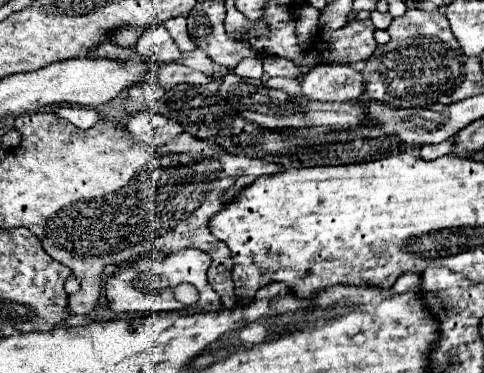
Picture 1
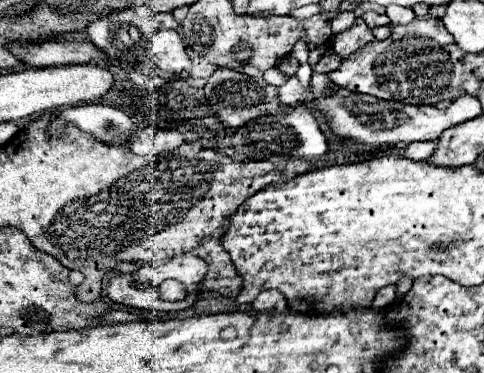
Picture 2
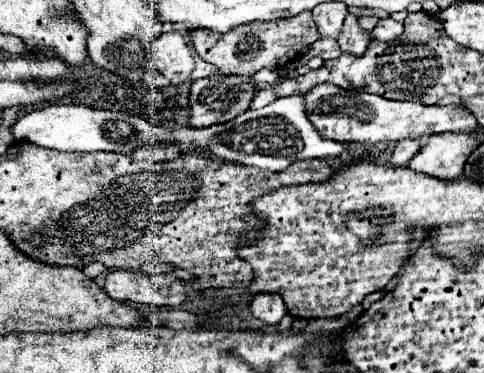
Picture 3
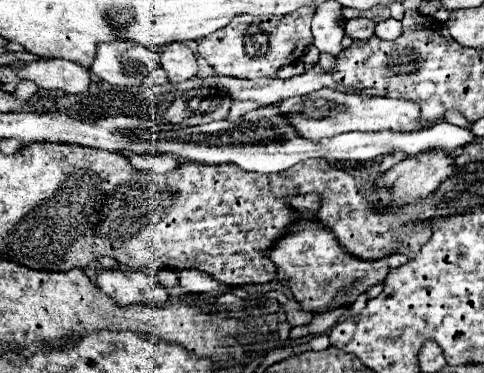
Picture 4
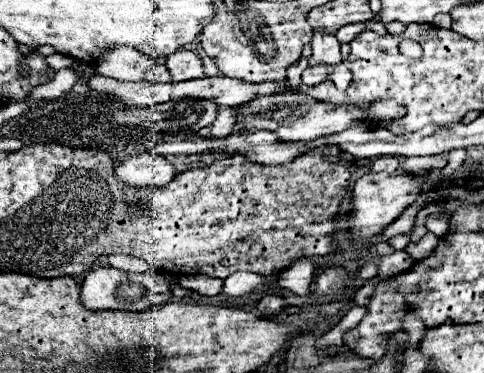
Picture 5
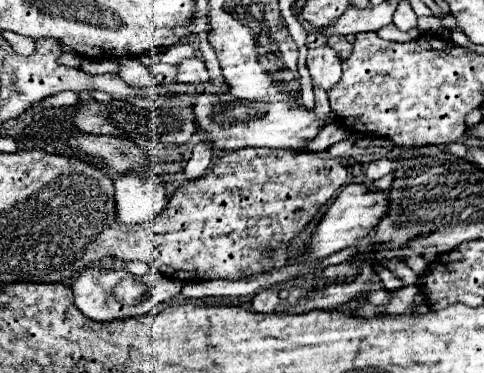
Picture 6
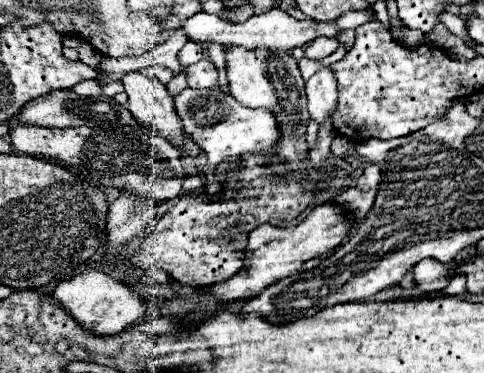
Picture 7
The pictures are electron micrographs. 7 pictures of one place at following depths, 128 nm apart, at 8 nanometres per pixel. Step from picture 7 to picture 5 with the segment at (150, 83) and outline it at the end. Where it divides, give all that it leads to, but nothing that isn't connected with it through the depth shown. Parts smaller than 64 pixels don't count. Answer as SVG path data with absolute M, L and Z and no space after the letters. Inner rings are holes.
M112 48L104 52L96 62L96 72L122 82L144 80L146 70L154 66L154 60L136 48Z

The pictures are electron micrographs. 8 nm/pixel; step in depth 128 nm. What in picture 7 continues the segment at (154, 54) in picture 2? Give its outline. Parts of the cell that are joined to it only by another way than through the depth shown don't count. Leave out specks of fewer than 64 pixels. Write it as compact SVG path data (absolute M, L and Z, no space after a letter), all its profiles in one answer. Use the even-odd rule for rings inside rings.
M208 58L184 68L184 72L188 74L190 88L216 88L218 84L218 70Z

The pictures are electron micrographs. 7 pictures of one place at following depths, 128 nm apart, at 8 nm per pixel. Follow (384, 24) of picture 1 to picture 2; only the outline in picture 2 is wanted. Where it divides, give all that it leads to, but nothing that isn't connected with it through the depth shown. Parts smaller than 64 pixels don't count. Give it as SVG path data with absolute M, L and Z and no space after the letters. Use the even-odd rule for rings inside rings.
M366 12L364 16L364 22L370 26L370 28L376 28L376 26L382 26L382 24L388 24L388 16L386 14L376 14L376 12Z

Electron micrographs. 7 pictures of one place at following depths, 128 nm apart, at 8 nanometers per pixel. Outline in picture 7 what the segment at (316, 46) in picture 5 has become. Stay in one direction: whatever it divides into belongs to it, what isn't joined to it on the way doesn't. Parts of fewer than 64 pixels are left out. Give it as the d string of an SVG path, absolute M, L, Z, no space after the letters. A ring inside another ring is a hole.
M330 68L318 70L306 82L306 96L308 96L308 112L316 124L324 124L328 118L332 118L338 104L338 92L336 78Z

